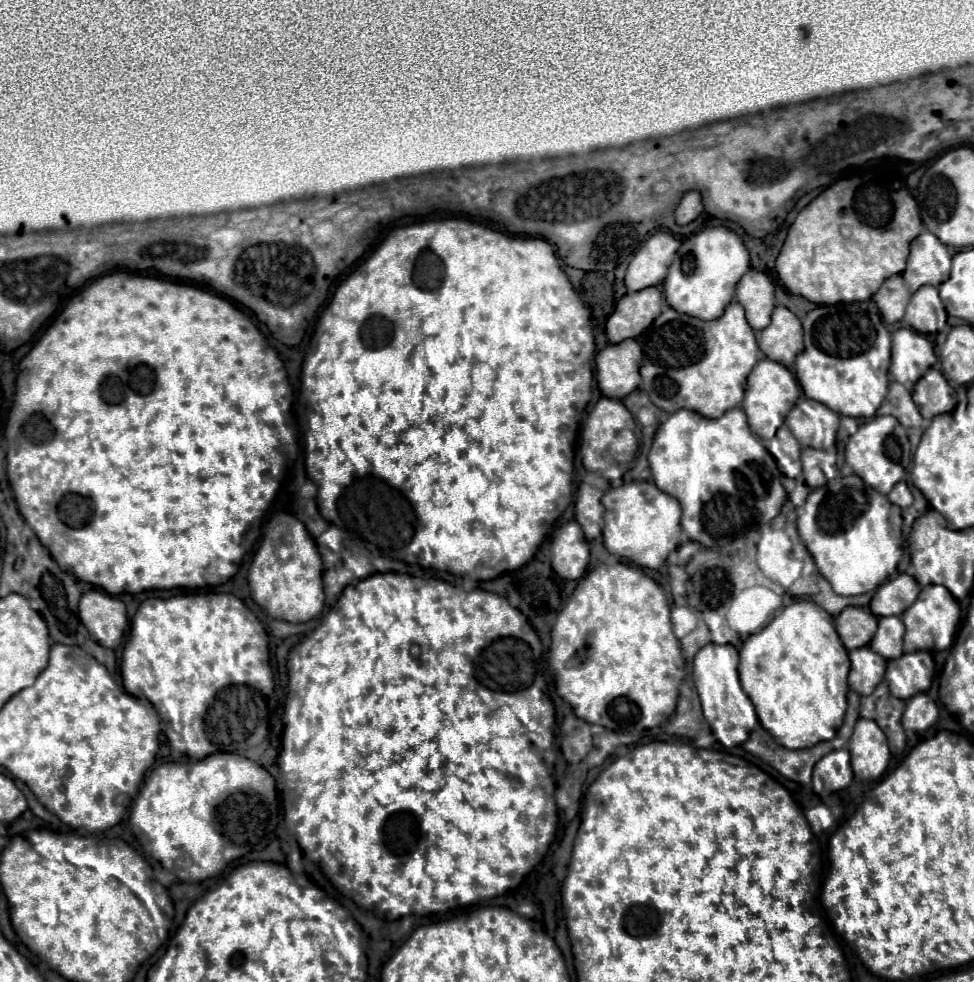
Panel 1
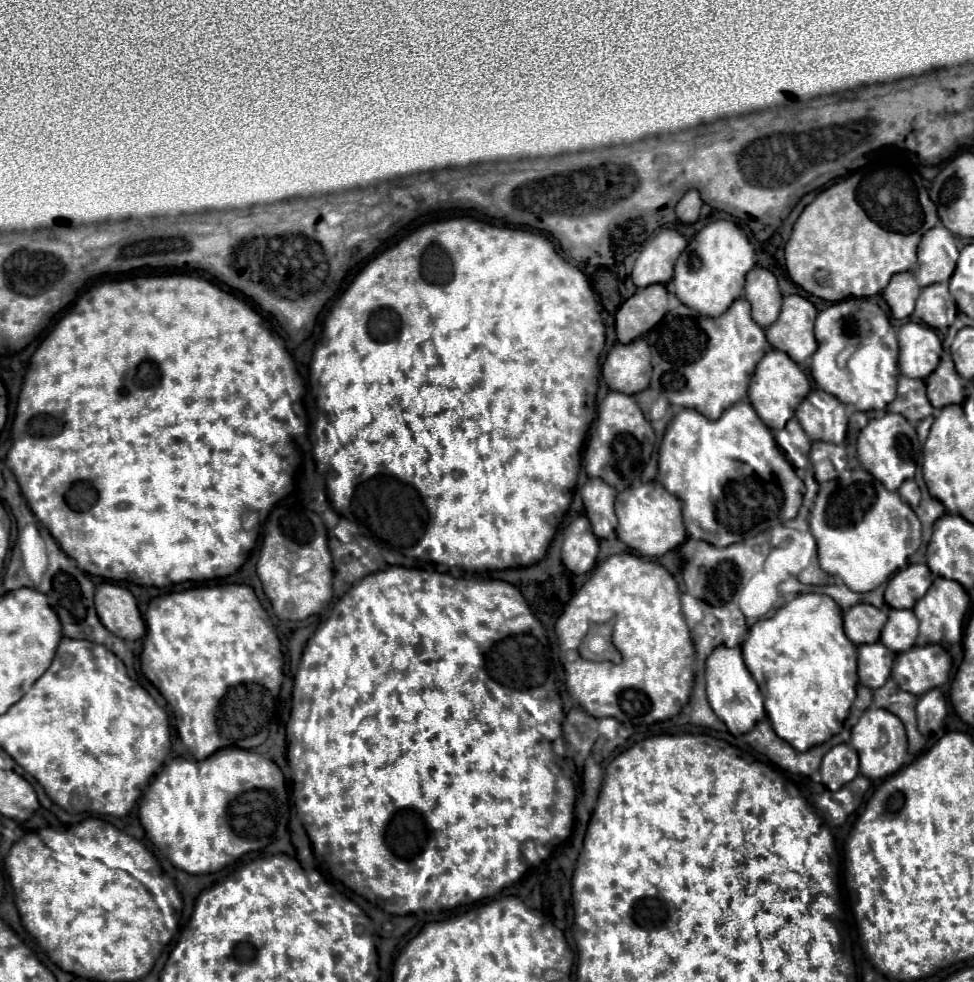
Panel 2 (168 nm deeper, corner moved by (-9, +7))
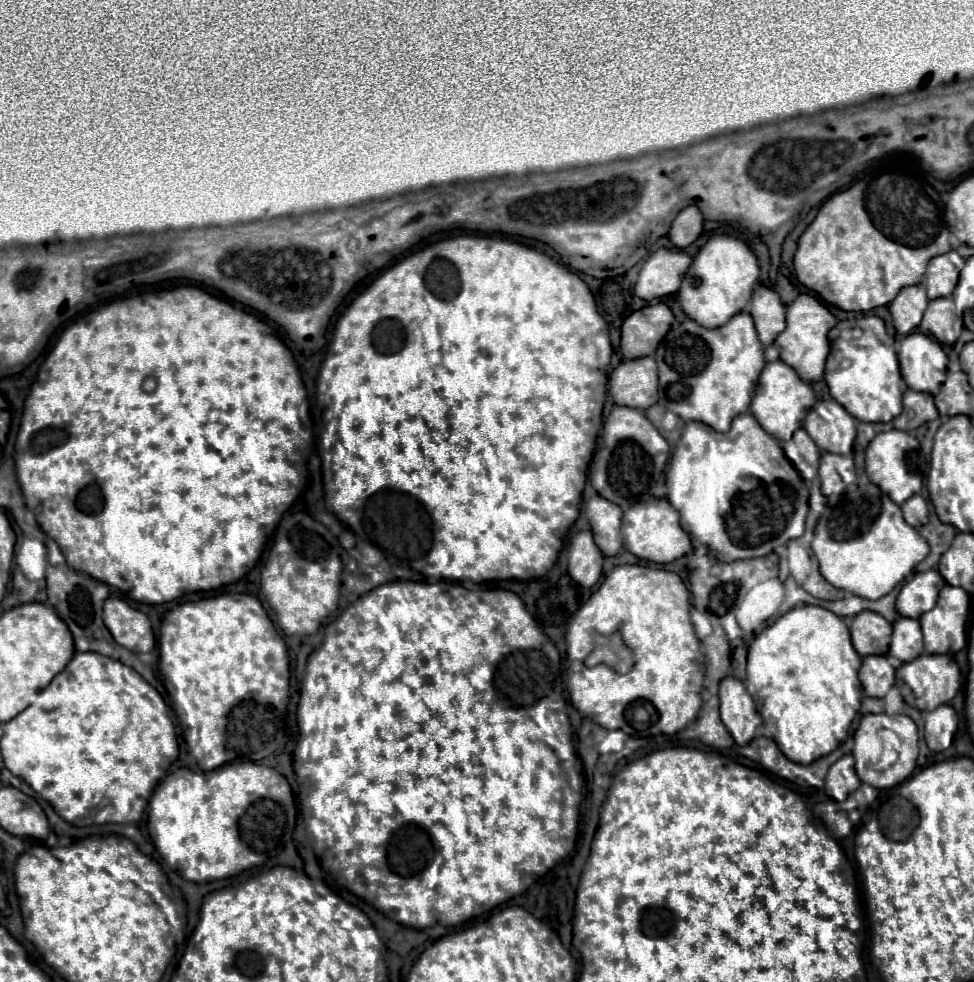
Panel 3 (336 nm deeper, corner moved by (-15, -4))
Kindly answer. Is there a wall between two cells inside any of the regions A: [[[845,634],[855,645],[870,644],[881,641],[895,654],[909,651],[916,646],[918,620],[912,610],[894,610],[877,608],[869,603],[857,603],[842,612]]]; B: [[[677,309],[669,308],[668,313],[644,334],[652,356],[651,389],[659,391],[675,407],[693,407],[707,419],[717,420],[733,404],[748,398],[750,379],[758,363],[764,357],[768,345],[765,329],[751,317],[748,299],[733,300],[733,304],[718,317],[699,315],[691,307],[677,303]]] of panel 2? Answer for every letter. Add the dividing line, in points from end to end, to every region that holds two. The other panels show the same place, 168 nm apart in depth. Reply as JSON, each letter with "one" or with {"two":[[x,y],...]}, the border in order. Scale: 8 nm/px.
{"A":{"two":[[887,609],[887,617],[880,631],[880,639]]},"B":"one"}

